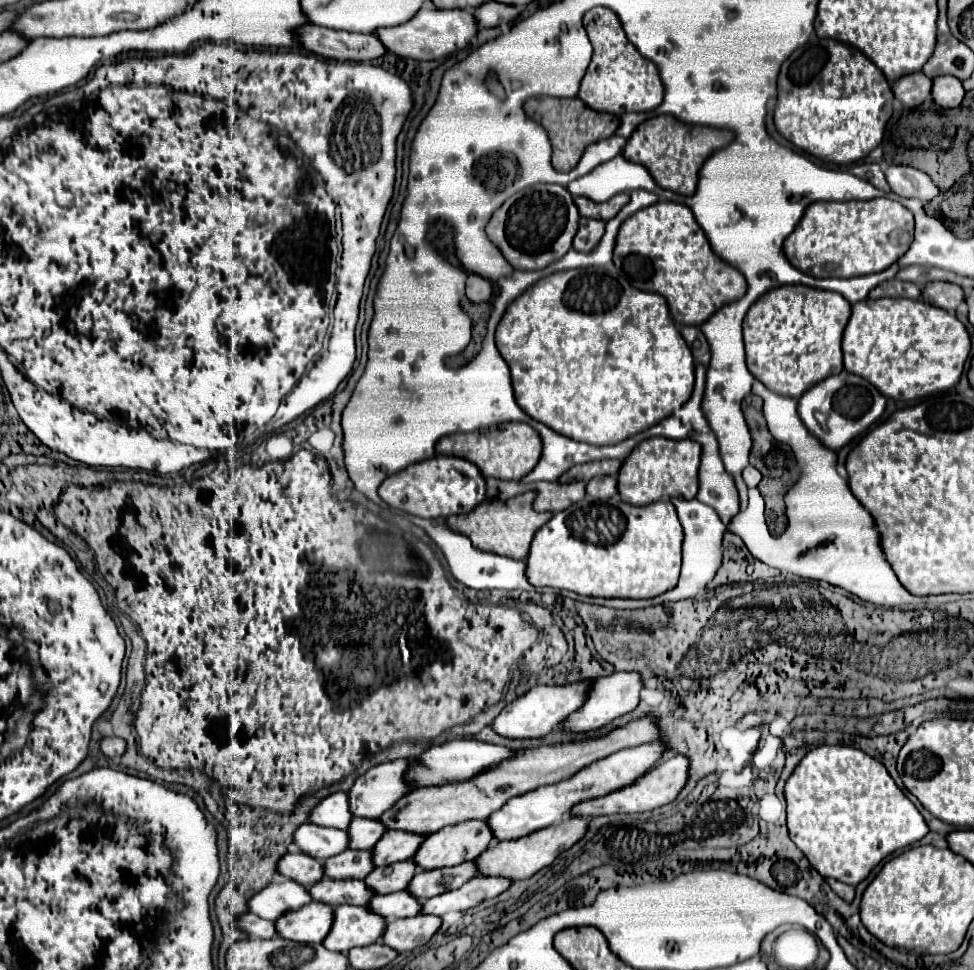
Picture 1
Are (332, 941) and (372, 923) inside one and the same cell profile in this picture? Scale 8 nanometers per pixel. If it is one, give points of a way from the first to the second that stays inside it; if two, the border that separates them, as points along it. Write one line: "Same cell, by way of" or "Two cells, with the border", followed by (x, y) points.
Same cell, by way of (360, 936)

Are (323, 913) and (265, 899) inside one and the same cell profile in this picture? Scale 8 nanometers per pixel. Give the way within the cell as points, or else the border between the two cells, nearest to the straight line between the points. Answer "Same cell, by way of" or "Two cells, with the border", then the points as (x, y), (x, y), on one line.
Two cells, with the border (275, 921), (284, 914), (299, 910), (302, 906), (309, 904), (311, 899)

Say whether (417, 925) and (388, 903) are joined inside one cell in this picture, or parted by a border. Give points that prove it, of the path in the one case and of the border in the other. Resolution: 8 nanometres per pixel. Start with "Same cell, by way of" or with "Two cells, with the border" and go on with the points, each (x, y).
Two cells, with the border (388, 920), (412, 917), (416, 916), (416, 914), (421, 913)

